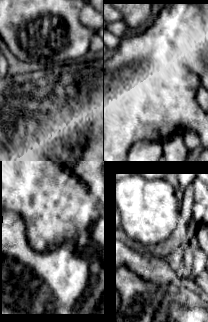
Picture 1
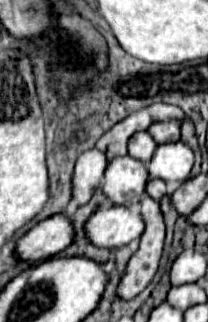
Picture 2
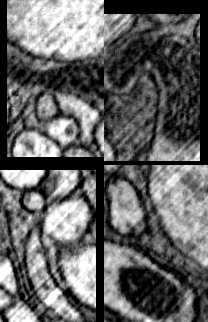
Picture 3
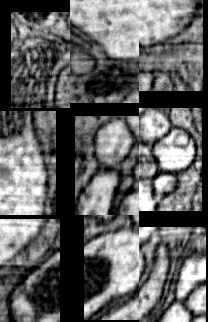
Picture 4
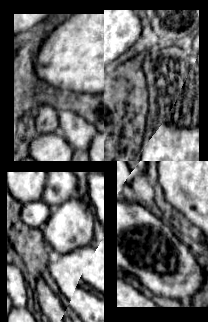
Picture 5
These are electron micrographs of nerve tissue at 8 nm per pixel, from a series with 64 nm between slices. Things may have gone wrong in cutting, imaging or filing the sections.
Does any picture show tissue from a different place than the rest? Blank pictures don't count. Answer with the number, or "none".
1

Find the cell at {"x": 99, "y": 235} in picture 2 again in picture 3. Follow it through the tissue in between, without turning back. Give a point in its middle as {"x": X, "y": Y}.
{"x": 65, "y": 221}

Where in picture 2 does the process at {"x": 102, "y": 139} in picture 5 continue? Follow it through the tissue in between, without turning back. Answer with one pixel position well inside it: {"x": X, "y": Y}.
{"x": 88, "y": 169}

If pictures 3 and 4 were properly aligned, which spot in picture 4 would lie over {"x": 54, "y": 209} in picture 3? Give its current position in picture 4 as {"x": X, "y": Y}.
{"x": 141, "y": 195}

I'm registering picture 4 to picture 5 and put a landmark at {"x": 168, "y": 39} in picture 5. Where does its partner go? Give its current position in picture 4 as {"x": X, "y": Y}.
{"x": 38, "y": 33}

